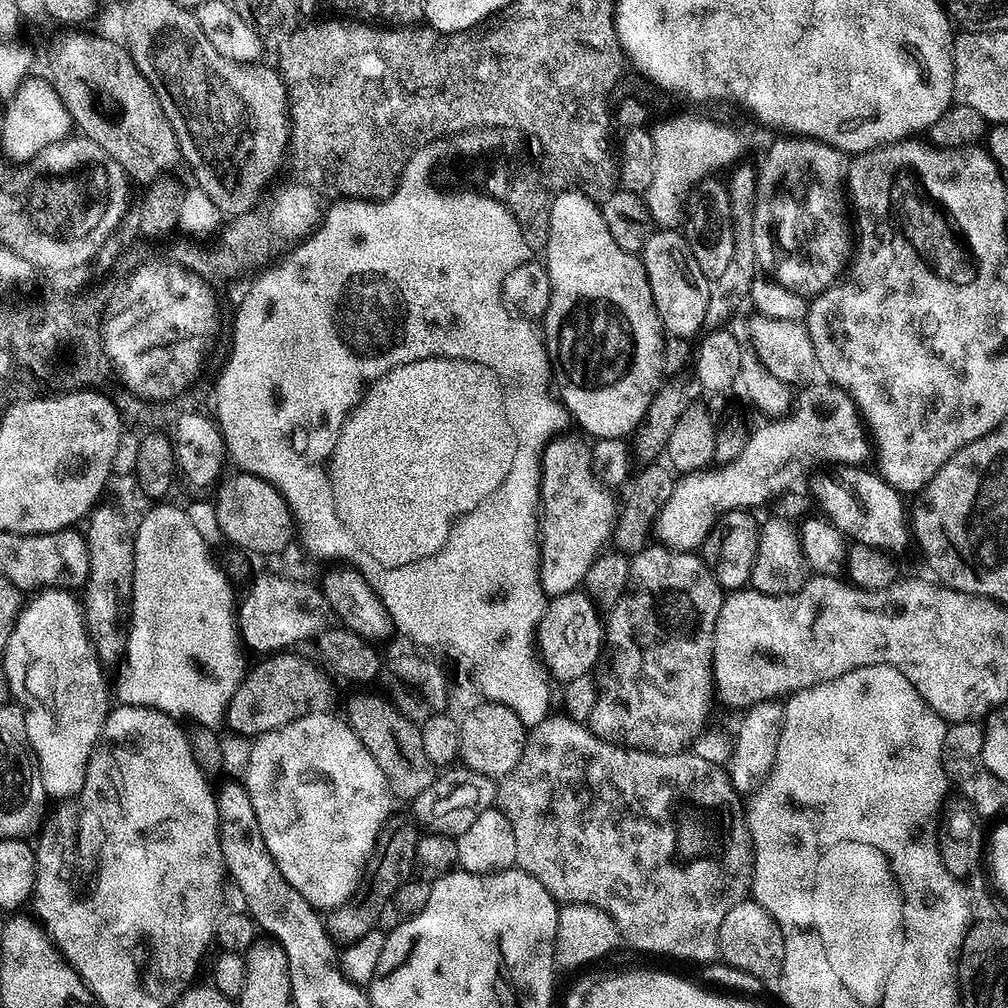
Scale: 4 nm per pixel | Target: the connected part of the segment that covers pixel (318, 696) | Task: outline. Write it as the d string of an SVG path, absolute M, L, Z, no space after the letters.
M292 650L268 654L245 671L238 690L234 690L234 698L228 703L228 713L224 716L226 728L240 736L255 738L312 712L326 712L333 707L327 674L314 661L296 654Z

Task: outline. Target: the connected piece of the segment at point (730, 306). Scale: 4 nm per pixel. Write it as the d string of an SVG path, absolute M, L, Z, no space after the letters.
M744 163L735 165L730 172L732 173L731 178L728 178L731 222L734 231L734 255L729 265L726 266L725 272L715 277L711 283L710 303L704 320L710 326L727 323L733 317L732 312L740 300L745 301L749 297L750 288L758 274L756 247L753 240L753 214L756 210L756 177L758 172L754 164Z

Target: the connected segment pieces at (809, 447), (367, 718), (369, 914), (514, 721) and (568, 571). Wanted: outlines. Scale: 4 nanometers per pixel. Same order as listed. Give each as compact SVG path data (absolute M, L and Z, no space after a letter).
M808 382L795 393L792 407L786 415L769 419L756 433L744 441L742 454L734 462L723 464L713 470L685 472L672 485L670 498L656 519L654 536L663 547L673 548L676 552L696 552L703 549L708 532L718 522L724 512L737 510L756 510L759 504L768 499L779 498L789 491L807 472L815 473L816 464L836 464L835 466L864 466L870 460L870 432L865 419L853 400L852 393L831 382L816 384Z
M360 692L349 698L346 719L354 734L358 734L358 742L362 742L362 746L370 750L370 758L378 762L393 797L397 801L411 802L436 781L438 768L430 762L430 758L426 758L420 724L410 719L399 704L389 697L388 700L384 696L375 696L372 692Z
M389 815L383 830L380 831L372 857L369 858L364 870L362 891L348 903L343 904L341 908L331 909L327 913L328 932L333 940L341 945L351 944L353 940L362 938L362 934L373 931L379 925L376 923L379 922L380 915L383 914L384 907L388 904L388 899L417 871L416 851L421 833L407 815L406 817L396 815Z
M493 700L479 702L464 717L459 717L460 755L463 767L478 774L493 778L509 776L522 758L524 743L528 741L529 729L525 728L522 718L510 708Z
M556 434L540 453L540 505L538 511L538 545L540 549L540 586L545 597L577 591L584 584L590 566L612 540L618 515L618 496L600 479L592 460L592 449L583 435Z

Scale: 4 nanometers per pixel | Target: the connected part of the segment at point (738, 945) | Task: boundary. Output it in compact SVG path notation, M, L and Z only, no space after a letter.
M740 900L726 914L726 918L722 918L718 942L718 956L723 963L738 966L738 970L746 970L746 974L754 974L754 978L765 982L775 981L779 977L784 961L782 930L757 900Z

